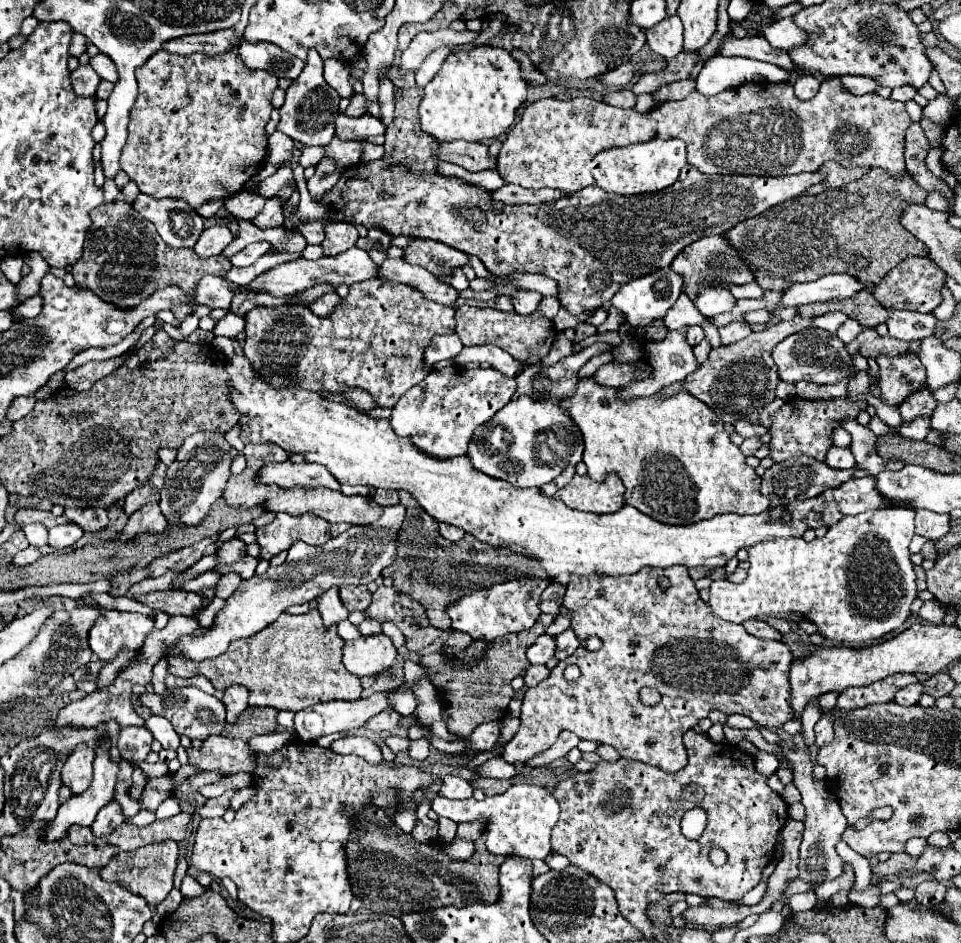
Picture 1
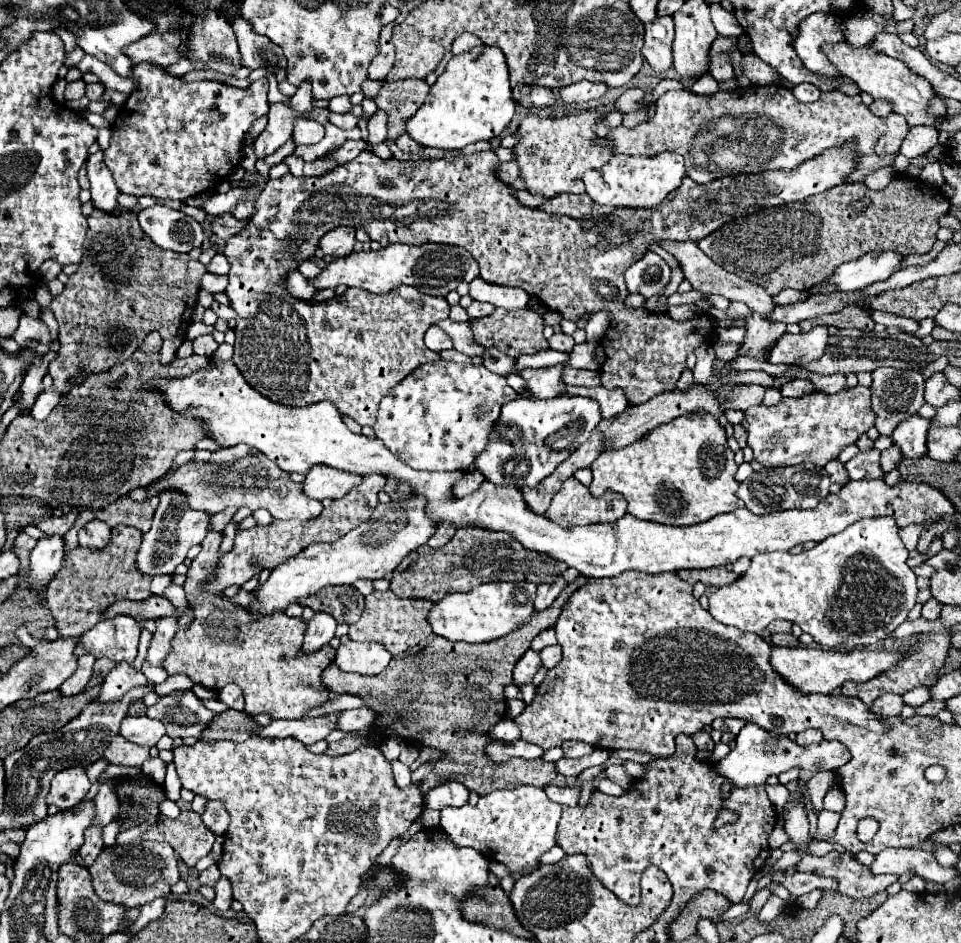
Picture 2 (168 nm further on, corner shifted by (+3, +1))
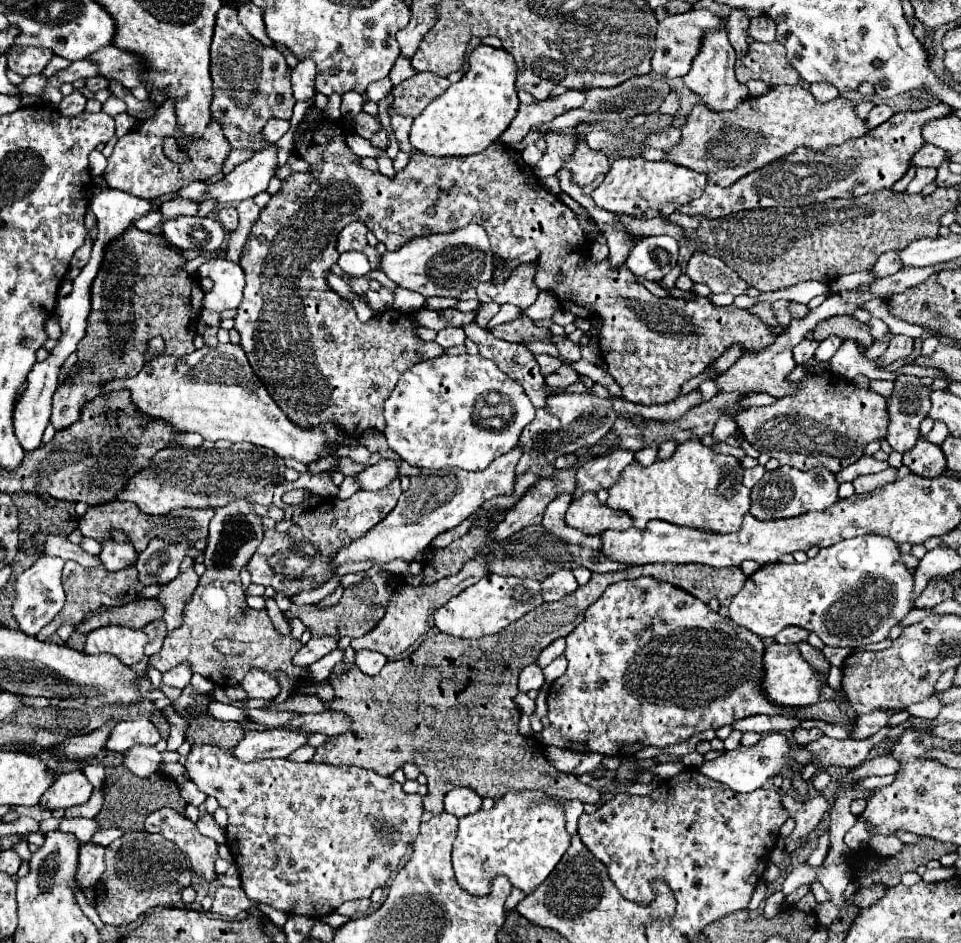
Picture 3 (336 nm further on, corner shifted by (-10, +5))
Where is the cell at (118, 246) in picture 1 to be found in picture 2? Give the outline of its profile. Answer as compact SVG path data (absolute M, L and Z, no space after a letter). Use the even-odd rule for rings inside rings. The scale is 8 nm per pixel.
M94 210L92 216L88 218L88 232L86 232L86 240L84 240L84 256L82 256L80 268L78 268L76 274L70 276L68 284L64 286L64 292L62 292L60 296L51 297L44 283L39 285L35 291L35 299L39 305L41 307L48 306L52 308L52 312L54 312L58 324L60 324L60 344L62 344L62 348L60 348L58 358L52 360L50 372L48 372L48 374L52 376L52 380L54 380L52 388L54 388L56 392L60 392L60 394L68 394L68 390L70 390L70 380L76 378L78 372L86 372L86 374L92 374L92 372L94 372L94 374L100 374L100 372L110 370L110 368L116 366L116 364L122 364L124 360L128 360L128 358L134 354L134 350L138 348L138 344L140 344L152 330L160 332L160 336L162 336L162 354L160 354L160 362L170 364L170 362L176 358L178 348L180 348L182 342L186 340L186 330L188 330L188 326L190 326L190 318L192 318L194 308L196 308L196 300L198 300L198 290L200 290L200 278L202 278L202 274L206 274L206 268L204 268L198 260L192 260L188 254L178 254L178 252L170 252L170 250L158 248L158 246L142 232L142 228L140 228L138 218L136 218L134 212L122 212L120 216L116 216L116 214L106 214L106 212L102 212L102 210Z

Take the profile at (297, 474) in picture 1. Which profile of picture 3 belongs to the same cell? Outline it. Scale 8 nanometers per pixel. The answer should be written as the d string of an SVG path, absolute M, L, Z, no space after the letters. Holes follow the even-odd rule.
M381 460L373 466L367 466L365 470L361 470L359 474L355 474L353 478L361 484L361 490L379 490L391 484L391 480L395 480L399 464L393 460Z

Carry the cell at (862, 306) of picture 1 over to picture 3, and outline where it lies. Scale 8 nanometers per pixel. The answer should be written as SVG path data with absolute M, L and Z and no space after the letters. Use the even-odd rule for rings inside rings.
M851 316L827 318L827 320L819 322L819 326L815 326L815 330L813 330L815 340L825 340L831 334L835 334L835 336L839 336L843 340L855 340L857 344L861 344L865 348L869 348L873 344L869 324L859 322L857 318L851 318Z

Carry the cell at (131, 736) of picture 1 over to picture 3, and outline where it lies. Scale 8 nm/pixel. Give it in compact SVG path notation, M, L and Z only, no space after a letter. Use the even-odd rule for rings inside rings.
M133 746L131 750L123 752L123 764L137 776L147 778L157 772L161 764L161 754L149 746Z

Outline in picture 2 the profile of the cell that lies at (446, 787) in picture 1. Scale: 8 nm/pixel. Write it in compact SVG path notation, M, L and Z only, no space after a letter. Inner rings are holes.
M446 782L446 784L440 784L436 788L432 788L428 792L428 796L424 796L424 804L428 808L434 808L434 810L442 810L446 806L454 806L454 808L460 808L464 804L468 804L468 788L460 782Z

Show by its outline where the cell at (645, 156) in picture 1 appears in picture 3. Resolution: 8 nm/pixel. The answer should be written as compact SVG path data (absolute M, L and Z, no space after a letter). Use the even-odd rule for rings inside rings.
M631 156L631 158L617 158L611 164L611 170L605 174L605 180L593 190L591 196L597 206L609 212L655 218L655 216L669 216L681 204L699 198L705 186L707 186L707 174L703 172L673 162L649 162L643 160L641 156Z

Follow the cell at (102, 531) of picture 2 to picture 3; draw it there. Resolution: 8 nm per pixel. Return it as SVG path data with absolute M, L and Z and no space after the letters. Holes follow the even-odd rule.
M111 530L111 536L101 542L101 562L107 566L107 570L115 572L121 568L127 568L135 562L137 552L129 540L129 536L123 530Z

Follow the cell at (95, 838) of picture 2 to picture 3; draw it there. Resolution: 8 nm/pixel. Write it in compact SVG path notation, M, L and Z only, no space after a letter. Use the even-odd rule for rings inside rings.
M85 842L81 846L81 858L79 858L79 886L81 890L91 888L99 882L101 874L105 872L105 846L95 842Z

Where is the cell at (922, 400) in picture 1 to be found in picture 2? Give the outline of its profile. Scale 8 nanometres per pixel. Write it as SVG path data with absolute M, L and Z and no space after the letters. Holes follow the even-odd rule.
M918 414L900 422L892 434L892 444L898 446L902 458L918 460L926 456L926 434L930 428L930 420L920 418Z

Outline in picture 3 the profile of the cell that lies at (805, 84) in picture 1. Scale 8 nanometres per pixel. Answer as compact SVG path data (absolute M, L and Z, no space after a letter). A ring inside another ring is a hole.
M811 84L811 94L821 100L821 102L827 102L827 100L833 100L839 92L831 86L831 84Z

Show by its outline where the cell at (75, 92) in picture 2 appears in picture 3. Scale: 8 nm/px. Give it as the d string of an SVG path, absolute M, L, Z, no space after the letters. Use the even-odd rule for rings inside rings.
M73 90L69 96L65 96L61 100L61 104L57 106L61 114L67 114L67 116L75 116L75 114L81 114L85 110L85 94L81 90Z

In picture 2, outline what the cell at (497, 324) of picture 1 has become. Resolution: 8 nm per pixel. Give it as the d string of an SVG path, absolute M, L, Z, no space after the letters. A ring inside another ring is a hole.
M496 308L492 316L470 320L470 324L474 328L474 338L480 346L484 346L484 348L496 346L504 352L510 352L514 358L518 358L518 354L536 354L536 352L548 350L548 340L542 336L544 322L542 322L542 316L536 312Z

